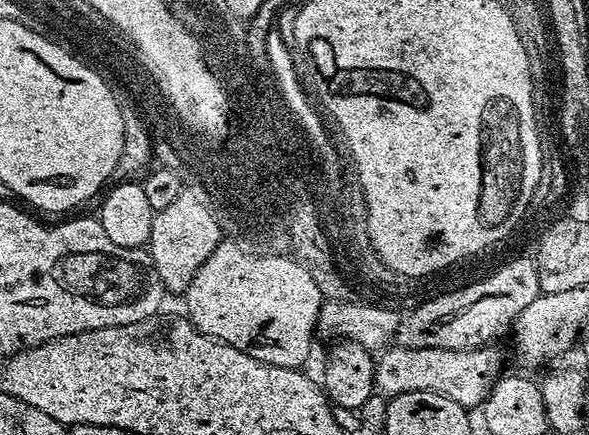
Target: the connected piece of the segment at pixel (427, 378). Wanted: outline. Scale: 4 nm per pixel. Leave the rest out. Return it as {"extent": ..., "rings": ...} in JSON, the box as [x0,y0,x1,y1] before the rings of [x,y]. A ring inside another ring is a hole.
{"extent":[374,344,503,408],"rings":[[[394,344],[377,359],[374,385],[387,396],[404,392],[436,392],[456,400],[456,404],[461,406],[478,408],[503,373],[502,354],[494,349],[493,345],[487,345],[477,350],[449,351],[448,348],[414,348]]]}

